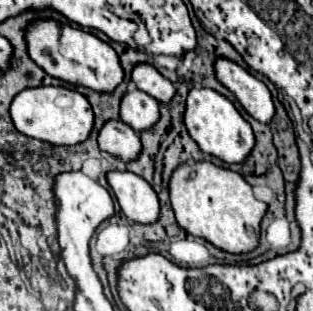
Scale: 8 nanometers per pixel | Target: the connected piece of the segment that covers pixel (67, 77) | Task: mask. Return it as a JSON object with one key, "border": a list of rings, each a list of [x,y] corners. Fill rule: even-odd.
{"border":[[[37,20],[29,26],[25,38],[29,44],[31,60],[57,80],[69,82],[73,86],[85,86],[95,92],[111,94],[125,78],[117,52],[107,42],[99,40],[97,36],[85,30],[55,20]]]}

